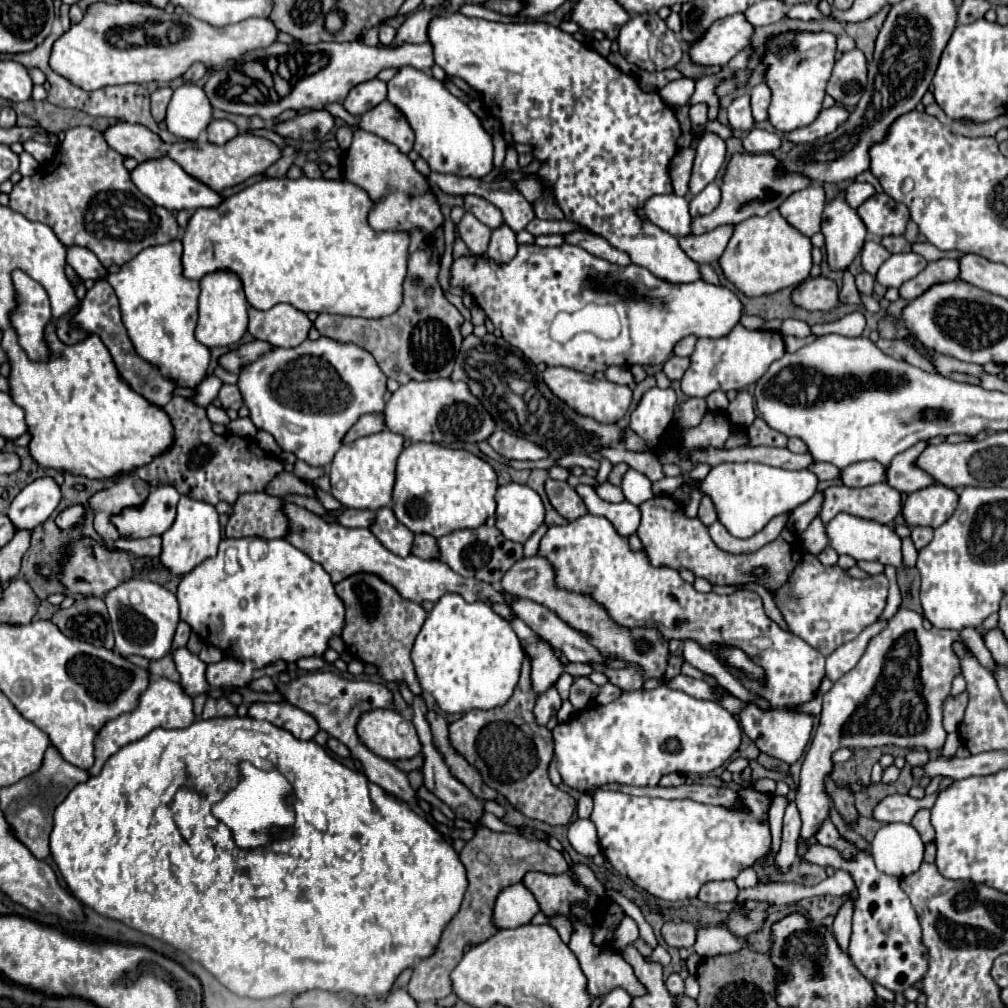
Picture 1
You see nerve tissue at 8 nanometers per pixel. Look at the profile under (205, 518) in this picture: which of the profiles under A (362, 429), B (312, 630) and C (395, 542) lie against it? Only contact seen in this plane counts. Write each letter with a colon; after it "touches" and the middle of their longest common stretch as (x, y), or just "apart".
A: apart
B: touches (205, 559)
C: apart

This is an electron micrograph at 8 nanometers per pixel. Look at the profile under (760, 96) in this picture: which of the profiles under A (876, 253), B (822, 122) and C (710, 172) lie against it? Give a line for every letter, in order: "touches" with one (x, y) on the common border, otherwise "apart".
A: apart
B: apart
C: apart

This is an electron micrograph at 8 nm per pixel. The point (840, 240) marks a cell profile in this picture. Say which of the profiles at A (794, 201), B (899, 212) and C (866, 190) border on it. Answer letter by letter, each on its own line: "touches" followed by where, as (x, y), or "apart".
A: touches (821, 216)
B: touches (863, 222)
C: touches (847, 203)

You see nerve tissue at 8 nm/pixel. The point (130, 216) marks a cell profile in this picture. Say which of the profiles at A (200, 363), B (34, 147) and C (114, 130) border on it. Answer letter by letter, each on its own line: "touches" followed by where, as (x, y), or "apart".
A: touches (147, 247)
B: touches (52, 156)
C: touches (111, 147)

